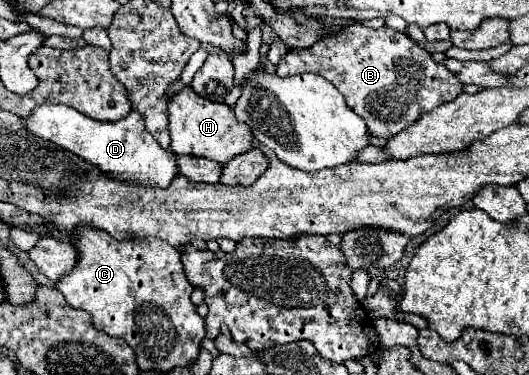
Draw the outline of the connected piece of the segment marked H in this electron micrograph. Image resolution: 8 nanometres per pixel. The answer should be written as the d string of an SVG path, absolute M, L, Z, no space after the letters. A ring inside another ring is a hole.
M190 86L182 88L168 104L168 120L170 120L170 138L172 138L170 148L176 154L208 158L226 164L238 154L252 150L254 142L252 132L248 130L248 126L244 126L244 122L236 120L234 110L226 104L210 102L198 96Z

